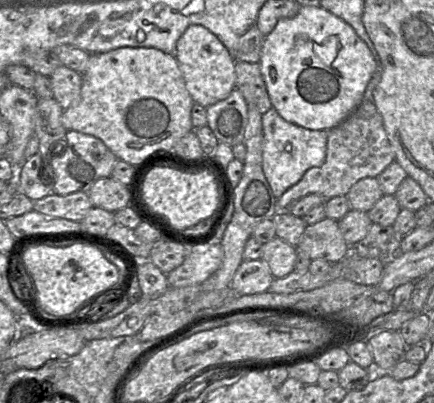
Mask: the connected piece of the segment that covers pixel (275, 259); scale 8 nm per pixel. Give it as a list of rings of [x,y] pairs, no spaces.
[[[275,237],[262,245],[261,260],[274,278],[283,278],[294,270],[296,248],[283,239]]]

